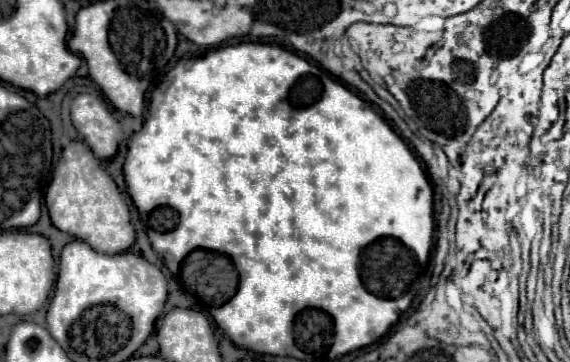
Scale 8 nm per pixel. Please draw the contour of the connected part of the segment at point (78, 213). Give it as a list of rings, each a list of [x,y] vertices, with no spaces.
[[[71,142],[63,150],[45,194],[45,204],[55,228],[85,240],[91,248],[97,248],[97,252],[125,252],[135,240],[131,214],[117,184],[101,168],[101,160],[97,160],[83,142]]]

